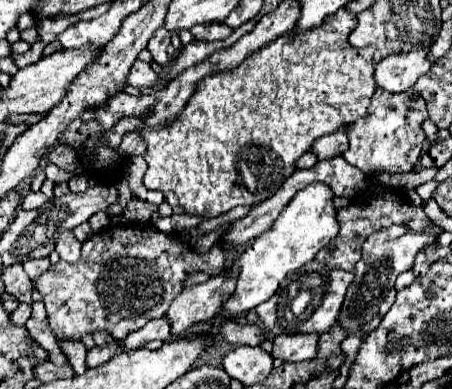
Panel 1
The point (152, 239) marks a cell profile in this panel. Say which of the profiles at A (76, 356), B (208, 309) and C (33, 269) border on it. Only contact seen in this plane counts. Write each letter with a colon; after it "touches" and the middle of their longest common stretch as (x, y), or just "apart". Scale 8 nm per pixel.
A: touches (69, 340)
B: touches (172, 301)
C: touches (43, 272)

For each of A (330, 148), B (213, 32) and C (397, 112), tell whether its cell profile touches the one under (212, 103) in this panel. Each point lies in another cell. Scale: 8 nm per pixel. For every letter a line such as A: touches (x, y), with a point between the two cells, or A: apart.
A: touches (326, 134)
B: apart
C: touches (367, 110)

